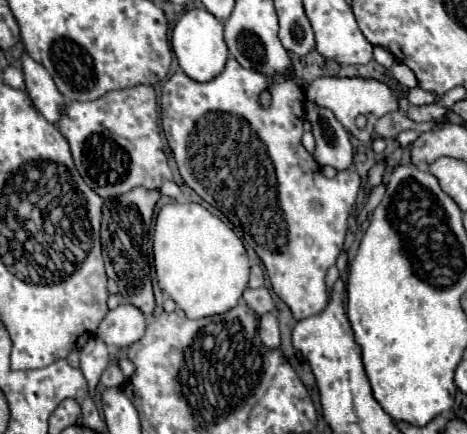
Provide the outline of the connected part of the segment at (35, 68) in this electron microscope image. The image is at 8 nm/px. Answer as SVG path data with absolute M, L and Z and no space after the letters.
M26 53L22 57L22 71L26 79L26 93L30 95L32 103L50 123L56 125L60 121L60 115L64 113L64 97L58 93L52 77Z

